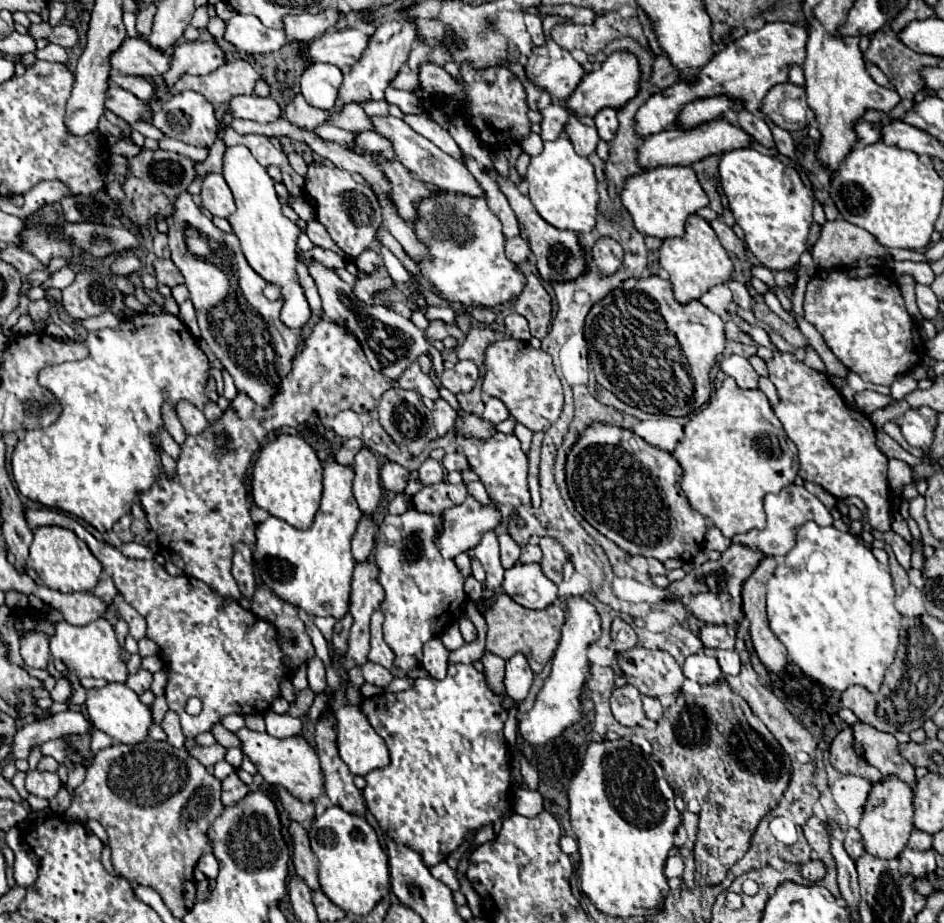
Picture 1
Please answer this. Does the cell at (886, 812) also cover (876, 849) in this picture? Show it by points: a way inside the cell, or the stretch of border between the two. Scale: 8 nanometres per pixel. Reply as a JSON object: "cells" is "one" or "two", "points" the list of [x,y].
{"cells":"one","points":[[878,812]]}

